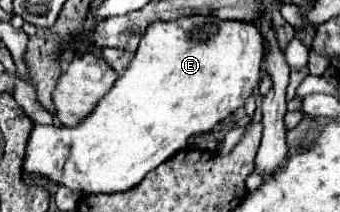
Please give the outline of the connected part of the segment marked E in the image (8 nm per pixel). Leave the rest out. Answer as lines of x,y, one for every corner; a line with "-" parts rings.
182,17
182,19
174,19
174,21
158,21
152,23
146,33
140,39
140,45
130,61
130,65
126,67
124,73
120,73
120,77
114,81
112,89
98,101
98,105
76,125
76,127
54,127
54,125
34,125
30,139
28,139
28,147
26,147
26,157
24,157
24,165
28,175
40,175
56,185
68,187
72,193
76,195
100,195
100,193
122,193
132,189
134,185
138,185
150,171
154,171
160,163
168,161
170,157
174,157
178,151
186,149
186,139
198,133
206,133
210,131
218,121
226,119
228,115
232,115
238,107
244,105
244,101
252,95
252,91
258,87
258,77
260,77
260,69
262,69
262,59
264,59
264,39
260,35
260,31
252,25
252,23
240,23
240,21
222,21
218,17

